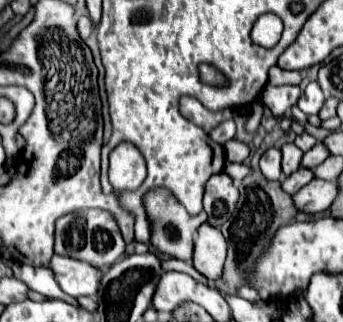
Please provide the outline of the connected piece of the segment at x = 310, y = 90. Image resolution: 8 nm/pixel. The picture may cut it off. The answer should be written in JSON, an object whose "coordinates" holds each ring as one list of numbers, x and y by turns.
{"coordinates":[[313,81,313,83,309,83,309,85,305,87,305,91,303,91,303,95,301,95,301,99,299,99,297,105,299,105,299,109,301,109,305,115,315,115,315,113,319,113,319,109,323,107,323,101,325,101,325,97,323,97,319,85]]}

